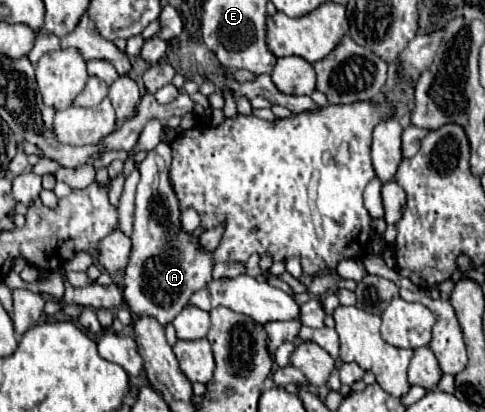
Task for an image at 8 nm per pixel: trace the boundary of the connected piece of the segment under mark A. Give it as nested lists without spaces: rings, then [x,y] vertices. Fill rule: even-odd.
[[[159,143],[137,165],[139,165],[141,179],[137,185],[135,227],[131,235],[131,257],[123,277],[123,293],[127,297],[129,309],[135,315],[153,317],[165,327],[185,307],[189,297],[211,281],[211,271],[213,271],[211,253],[199,251],[197,239],[191,239],[187,233],[179,229],[181,227],[179,201],[167,177],[171,165],[169,145]]]

